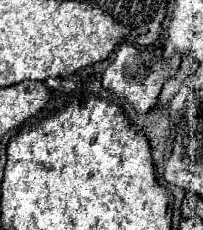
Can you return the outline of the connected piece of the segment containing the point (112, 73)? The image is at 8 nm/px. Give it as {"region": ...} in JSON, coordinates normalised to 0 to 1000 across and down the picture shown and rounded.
{"region":[[[596,191],[567,235],[557,278],[507,322],[507,383],[547,391],[567,417],[606,417],[626,443],[655,452],[655,470],[675,487],[724,487],[744,461],[773,452],[773,426],[783,426],[803,365],[872,313],[882,278],[892,278],[882,226],[823,243],[823,261],[813,261],[793,209],[764,217],[764,209]]]}

